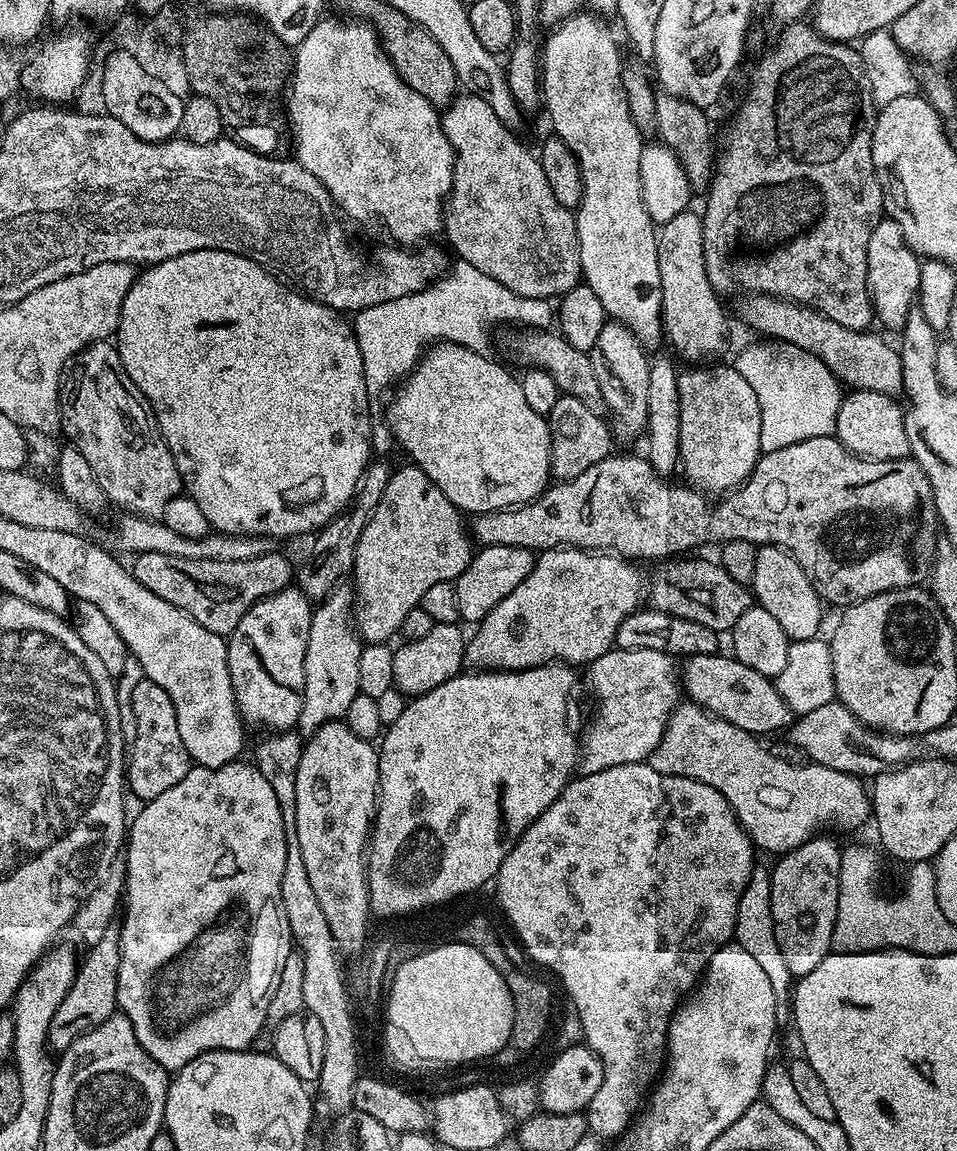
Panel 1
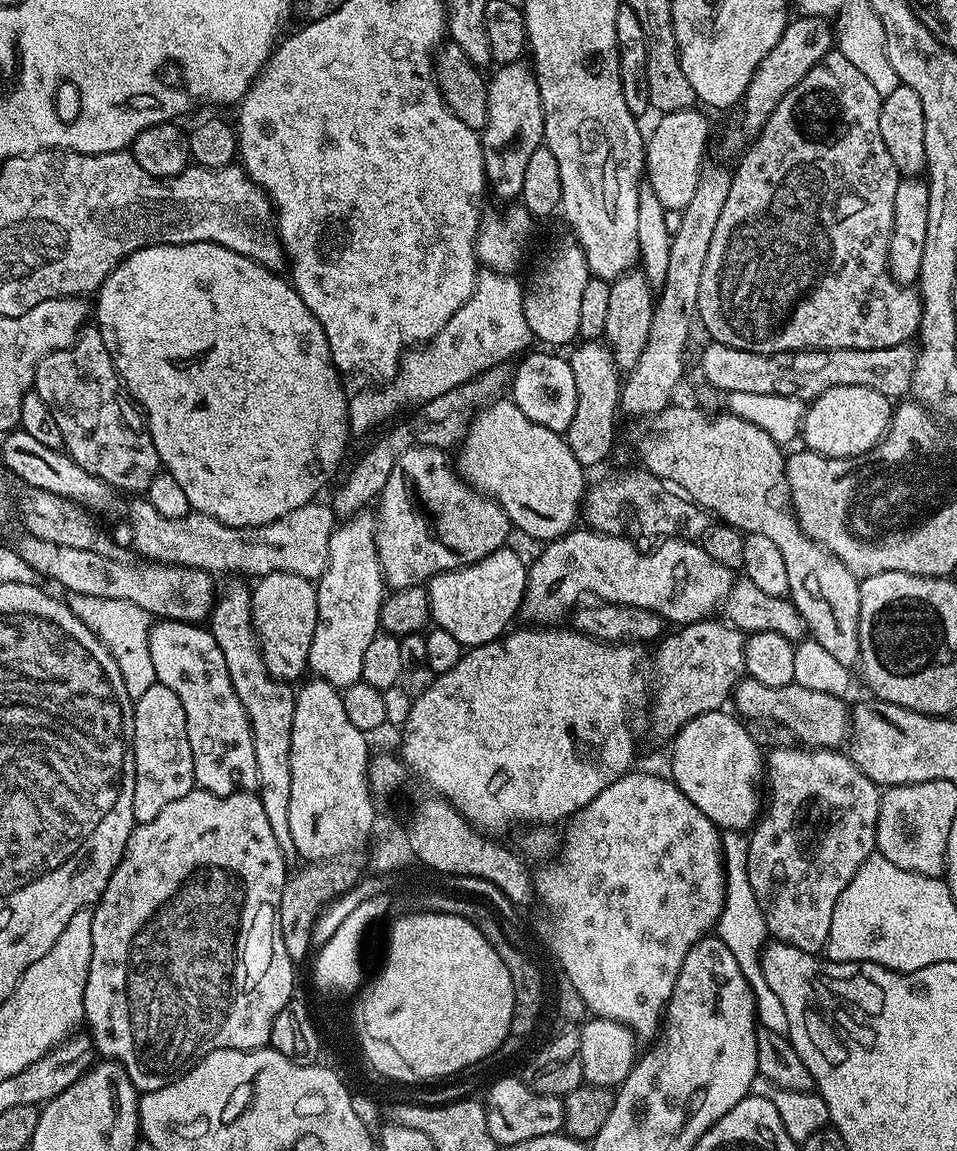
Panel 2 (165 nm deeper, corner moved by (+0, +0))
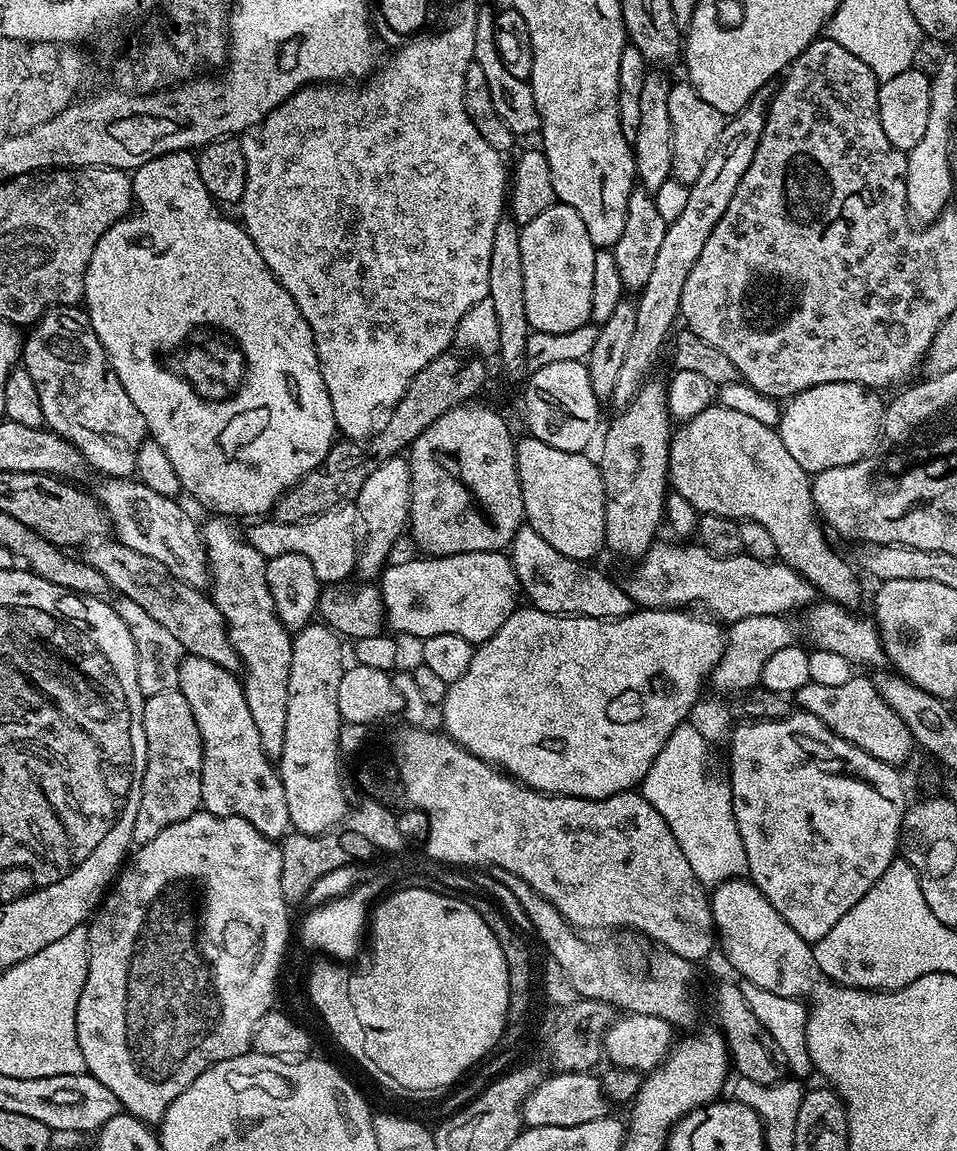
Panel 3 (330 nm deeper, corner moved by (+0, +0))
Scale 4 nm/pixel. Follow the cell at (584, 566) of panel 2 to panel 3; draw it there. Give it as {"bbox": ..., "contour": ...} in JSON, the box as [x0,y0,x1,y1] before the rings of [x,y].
{"bbox":[623,542,817,622],"contour":[[[696,542],[672,543],[676,544],[653,544],[644,559],[633,567],[636,569],[628,580],[623,581],[633,605],[684,610],[701,604],[713,612],[709,613],[717,621],[731,622],[755,616],[784,616],[791,608],[807,609],[817,599],[812,584],[786,563],[759,560],[747,554],[715,556]]]}

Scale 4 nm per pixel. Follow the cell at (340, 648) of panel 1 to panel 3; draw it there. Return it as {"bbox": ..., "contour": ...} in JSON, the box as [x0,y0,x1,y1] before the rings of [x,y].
{"bbox":[355,455,410,582],"contour":[[[403,455],[392,456],[386,462],[382,462],[376,469],[374,470],[374,474],[370,474],[370,478],[366,478],[366,482],[362,482],[362,490],[357,494],[355,501],[356,510],[358,513],[358,520],[359,523],[362,525],[362,543],[359,545],[358,548],[358,555],[356,557],[356,568],[355,568],[355,575],[358,577],[361,576],[359,579],[364,582],[372,582],[379,577],[380,573],[384,571],[386,565],[389,563],[390,557],[388,555],[392,552],[392,543],[395,542],[396,539],[399,538],[400,535],[405,535],[406,529],[409,527],[408,523],[408,511],[410,510],[410,466],[408,465],[407,459]]]}

